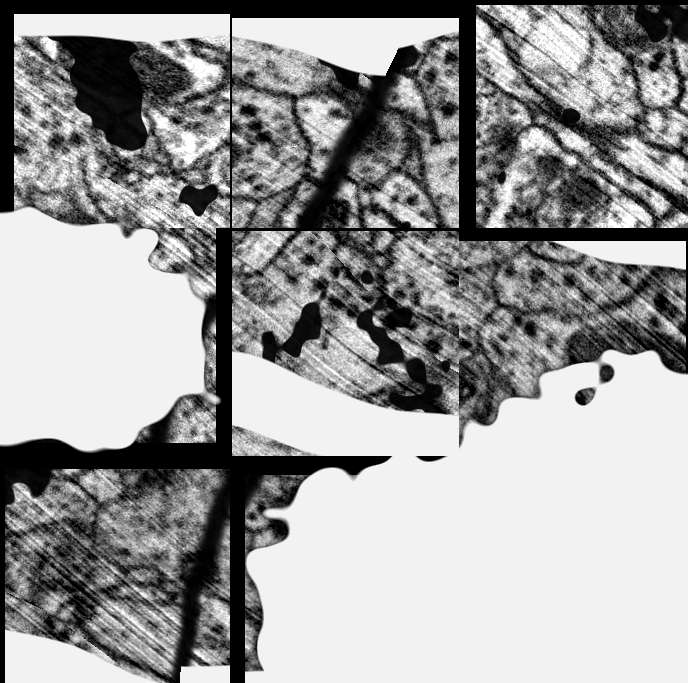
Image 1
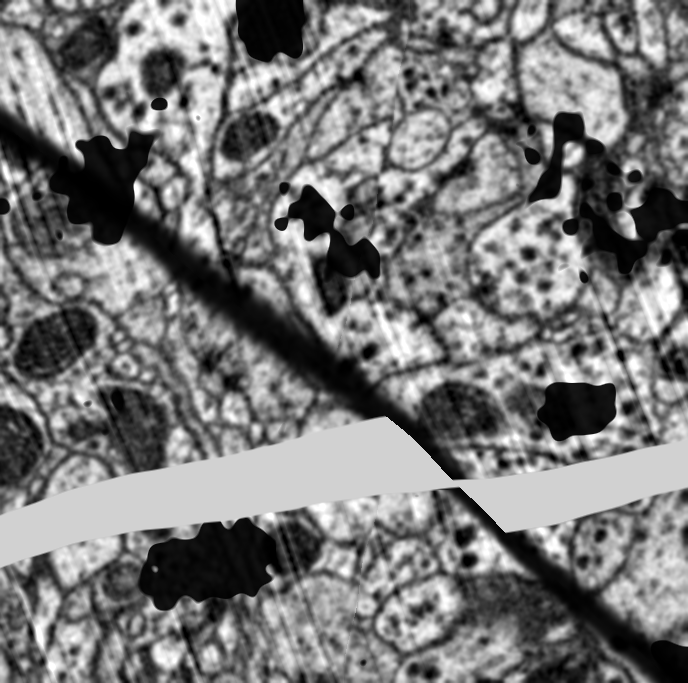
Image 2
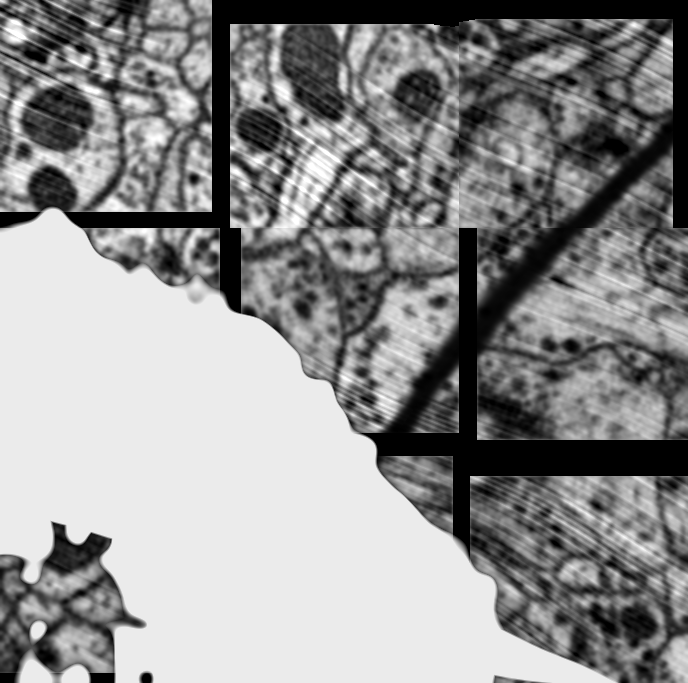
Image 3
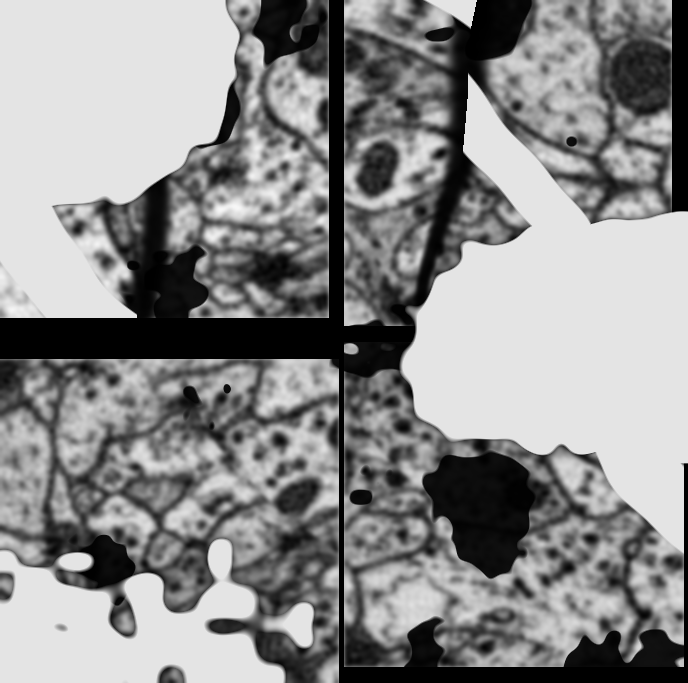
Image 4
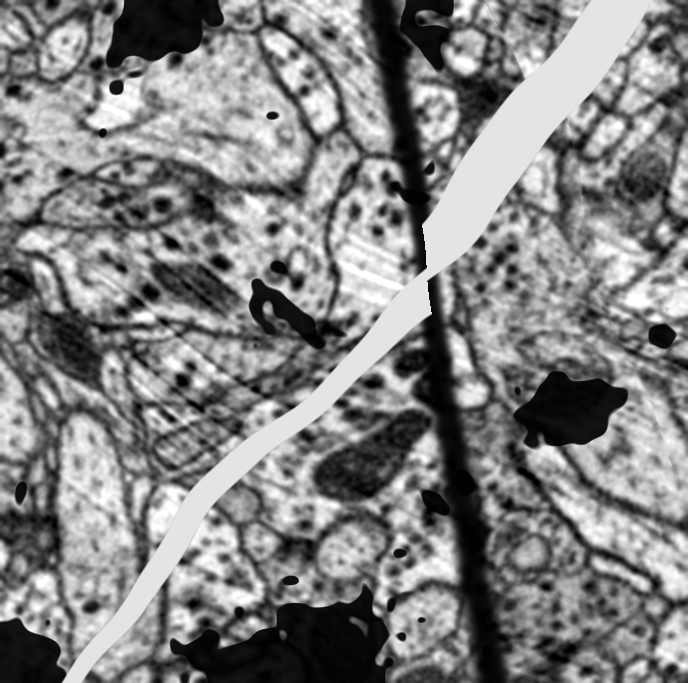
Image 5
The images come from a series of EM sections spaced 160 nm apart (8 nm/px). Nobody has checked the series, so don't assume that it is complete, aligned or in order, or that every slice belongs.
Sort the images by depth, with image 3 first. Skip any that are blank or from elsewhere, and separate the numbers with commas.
3, 4, 5, 1, 2

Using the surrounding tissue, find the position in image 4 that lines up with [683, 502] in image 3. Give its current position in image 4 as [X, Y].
[34, 438]

